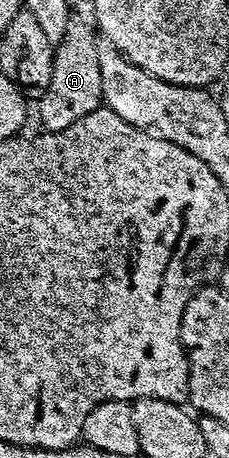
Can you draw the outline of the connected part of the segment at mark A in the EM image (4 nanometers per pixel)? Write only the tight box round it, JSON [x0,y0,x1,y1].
[38,16,103,131]

